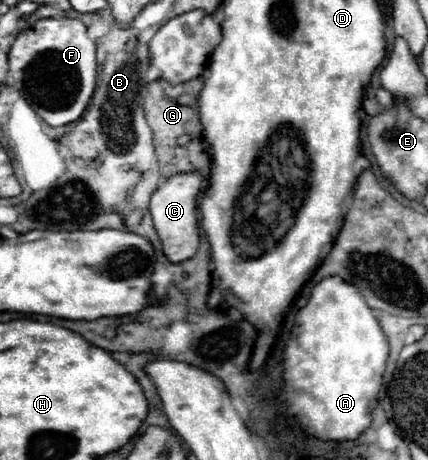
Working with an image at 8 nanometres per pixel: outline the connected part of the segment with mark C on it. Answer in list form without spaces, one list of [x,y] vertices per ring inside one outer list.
[[[184,172],[170,176],[150,198],[150,214],[154,220],[154,228],[162,240],[162,250],[170,262],[184,262],[192,258],[200,246],[200,230],[196,216],[196,196],[202,184],[200,172]]]

